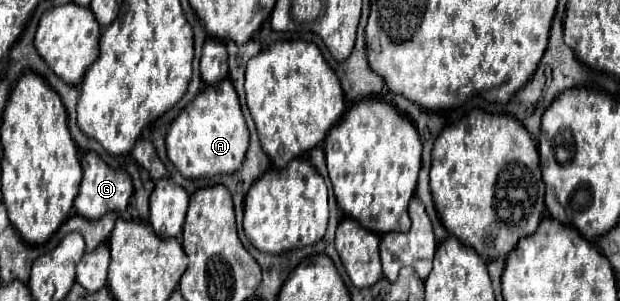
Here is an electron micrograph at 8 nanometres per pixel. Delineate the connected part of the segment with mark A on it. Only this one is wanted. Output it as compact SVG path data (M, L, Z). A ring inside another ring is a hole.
M229 79L207 85L187 107L173 119L167 131L167 157L187 179L235 173L249 147L249 129L239 105L237 91Z

